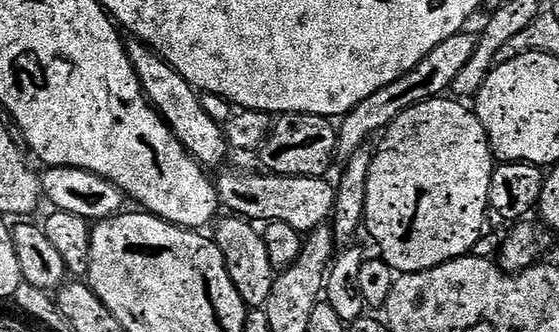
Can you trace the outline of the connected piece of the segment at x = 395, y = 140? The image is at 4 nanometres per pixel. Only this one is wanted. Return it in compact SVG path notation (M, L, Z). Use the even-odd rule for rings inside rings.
M438 98L428 100L422 104L416 104L407 109L399 118L395 118L389 123L380 137L381 145L375 148L373 152L373 161L371 162L371 174L367 178L367 202L365 203L365 222L364 231L369 231L371 239L377 243L379 256L386 264L391 267L394 273L404 274L406 272L426 272L440 264L451 262L460 256L468 256L474 251L473 248L481 240L481 231L485 228L485 215L490 215L489 206L489 187L495 167L495 157L493 150L489 146L489 139L479 122L476 111L472 107L466 106L460 99L456 98Z

